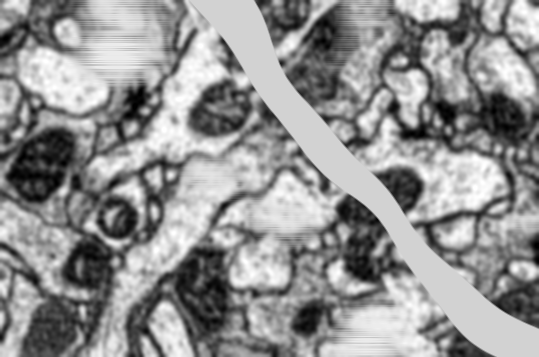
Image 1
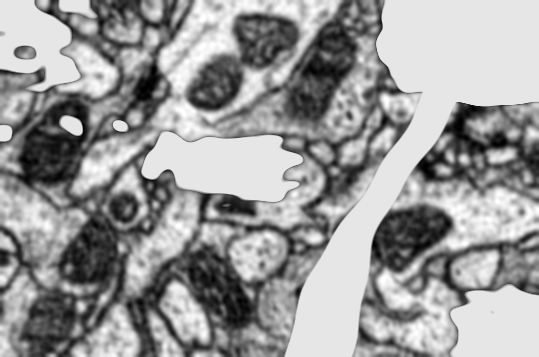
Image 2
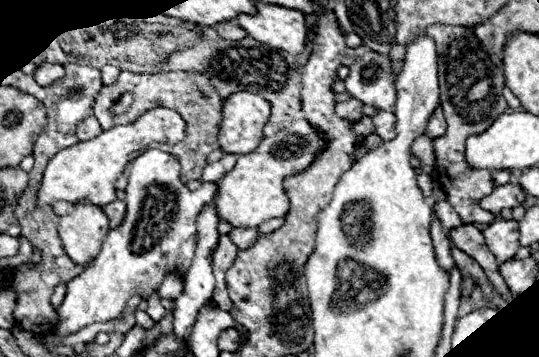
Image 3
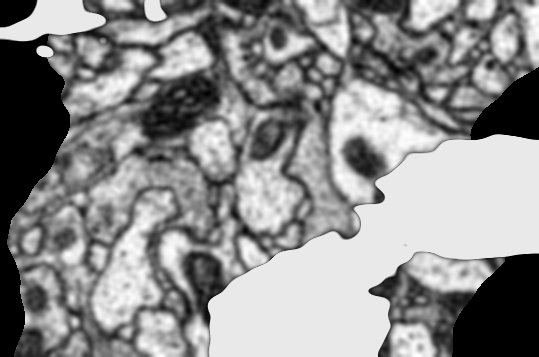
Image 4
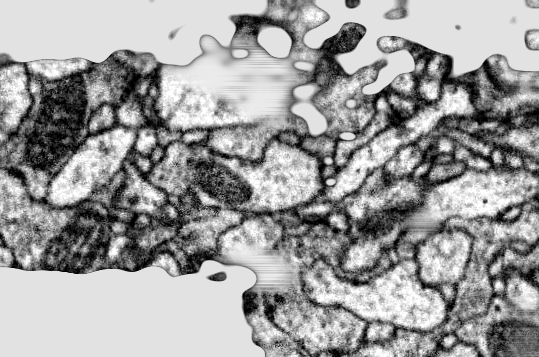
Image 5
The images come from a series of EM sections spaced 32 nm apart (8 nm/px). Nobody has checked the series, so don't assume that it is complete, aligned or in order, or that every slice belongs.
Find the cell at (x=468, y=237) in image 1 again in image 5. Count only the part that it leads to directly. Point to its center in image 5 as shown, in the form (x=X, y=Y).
(x=442, y=257)

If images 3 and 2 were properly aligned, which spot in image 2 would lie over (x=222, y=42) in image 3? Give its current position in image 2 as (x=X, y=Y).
(x=232, y=333)

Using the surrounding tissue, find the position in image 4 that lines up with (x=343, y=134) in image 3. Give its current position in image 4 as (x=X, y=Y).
(x=298, y=98)

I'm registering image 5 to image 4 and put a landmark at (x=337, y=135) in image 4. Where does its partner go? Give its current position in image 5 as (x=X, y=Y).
(x=214, y=121)

